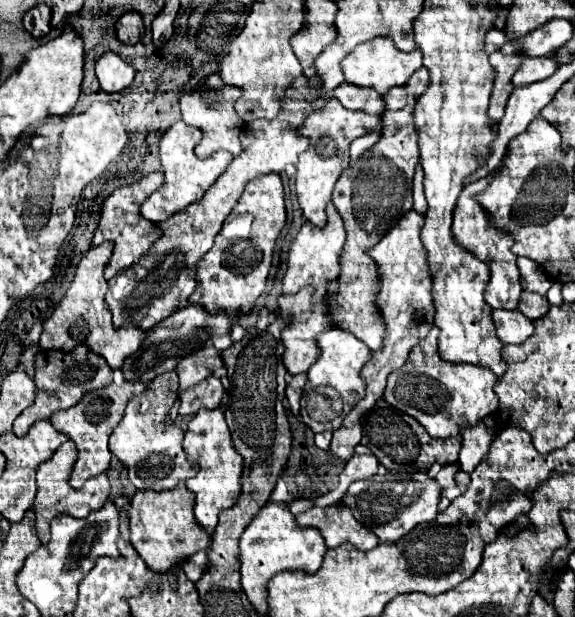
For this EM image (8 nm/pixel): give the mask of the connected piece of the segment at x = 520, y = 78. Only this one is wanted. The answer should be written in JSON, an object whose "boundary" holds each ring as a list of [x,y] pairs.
{"boundary":[[[524,57],[520,69],[512,77],[512,83],[514,87],[524,87],[550,77],[554,71],[556,71],[556,61],[552,57],[538,57],[538,59]]]}

